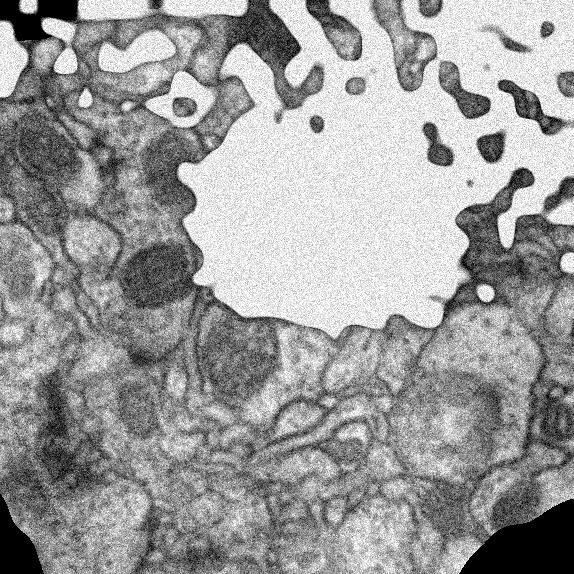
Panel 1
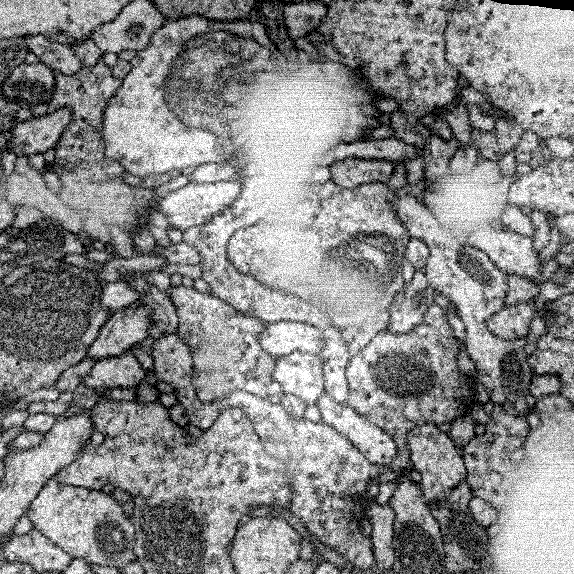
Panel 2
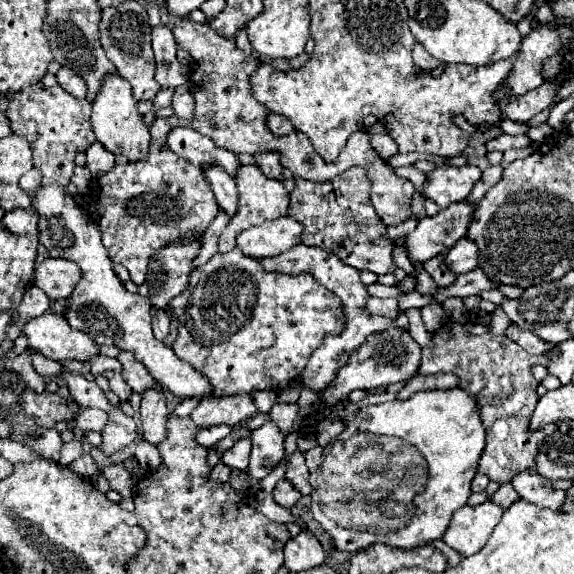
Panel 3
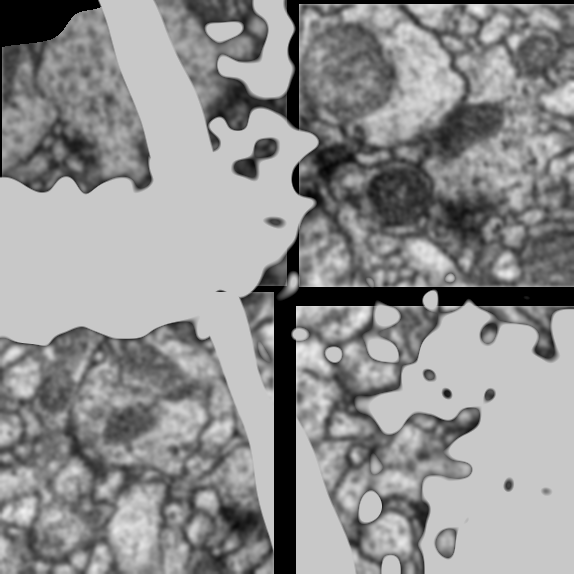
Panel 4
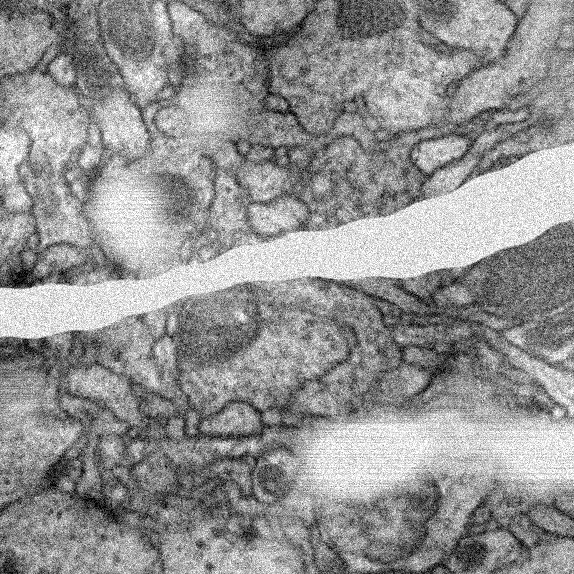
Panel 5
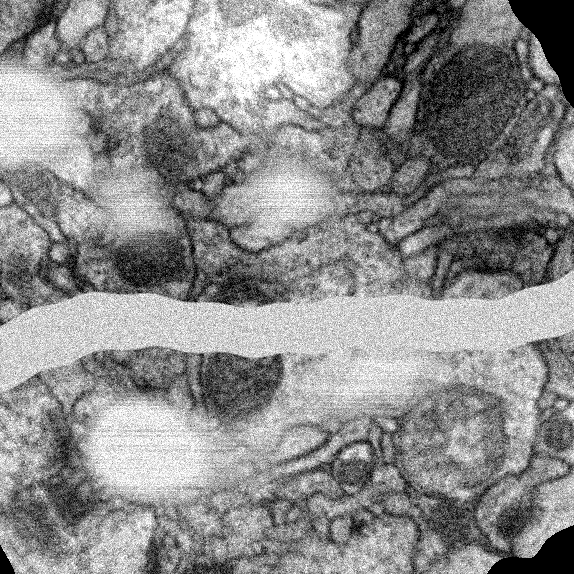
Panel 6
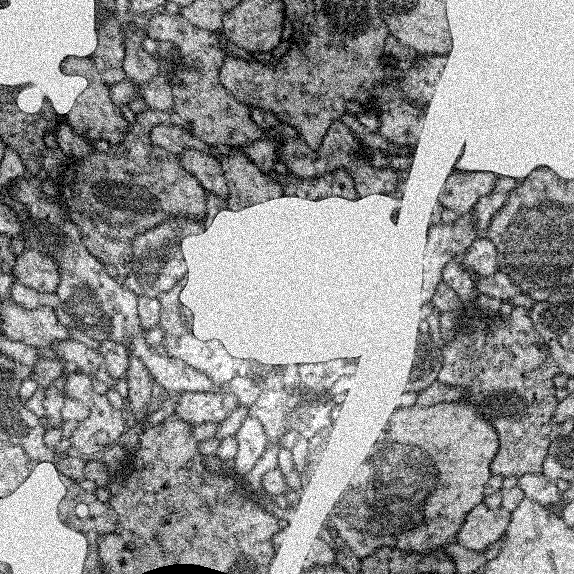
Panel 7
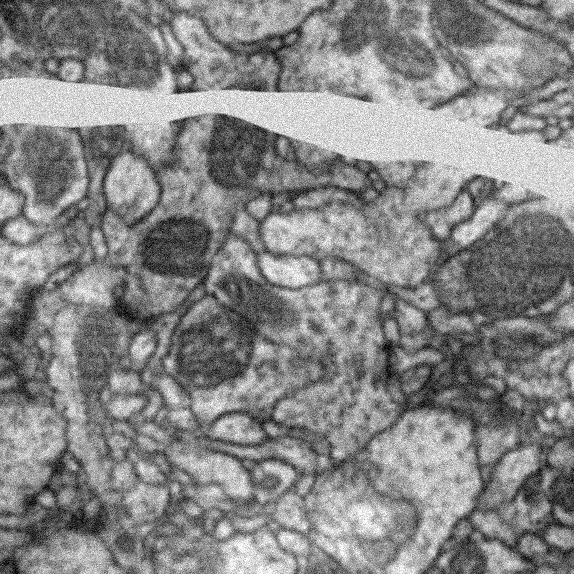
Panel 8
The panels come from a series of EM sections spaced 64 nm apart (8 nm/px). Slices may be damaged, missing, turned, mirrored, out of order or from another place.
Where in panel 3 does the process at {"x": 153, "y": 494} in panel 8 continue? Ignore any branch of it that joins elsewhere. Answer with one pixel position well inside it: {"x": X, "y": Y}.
{"x": 153, "y": 409}

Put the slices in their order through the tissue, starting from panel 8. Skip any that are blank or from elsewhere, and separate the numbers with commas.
8, 1, 6, 5, 2, 3, 7, 4

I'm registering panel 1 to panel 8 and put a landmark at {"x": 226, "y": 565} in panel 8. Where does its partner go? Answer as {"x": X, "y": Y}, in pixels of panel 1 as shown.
{"x": 352, "y": 548}

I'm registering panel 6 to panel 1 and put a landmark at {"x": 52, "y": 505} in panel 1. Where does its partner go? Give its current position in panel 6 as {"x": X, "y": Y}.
{"x": 59, "y": 535}

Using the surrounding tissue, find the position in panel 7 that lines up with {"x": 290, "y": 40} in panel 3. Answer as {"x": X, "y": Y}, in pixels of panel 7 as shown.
{"x": 266, "y": 30}

